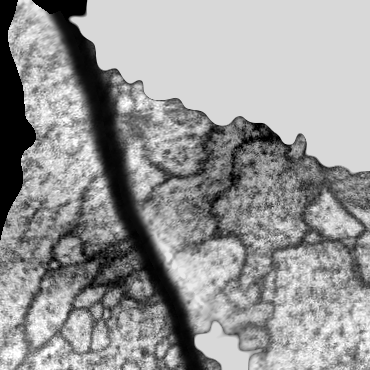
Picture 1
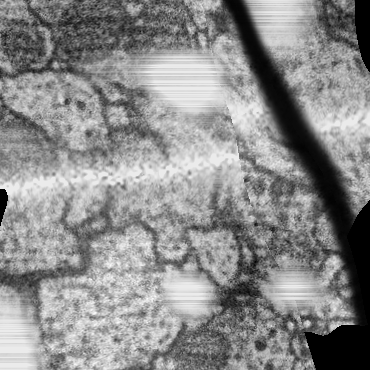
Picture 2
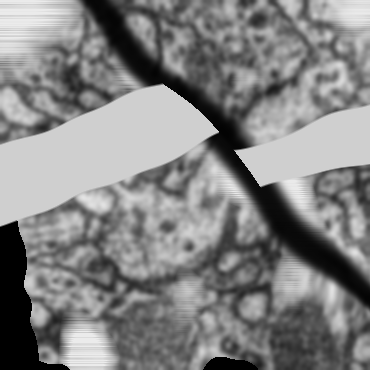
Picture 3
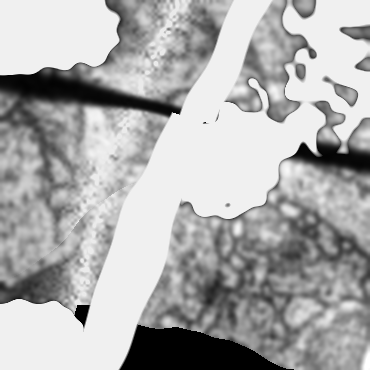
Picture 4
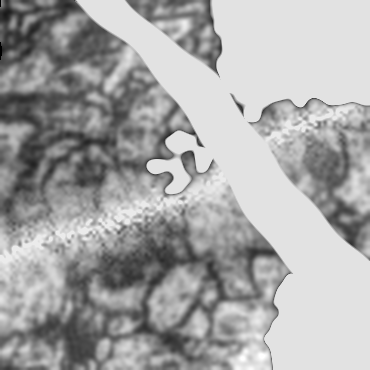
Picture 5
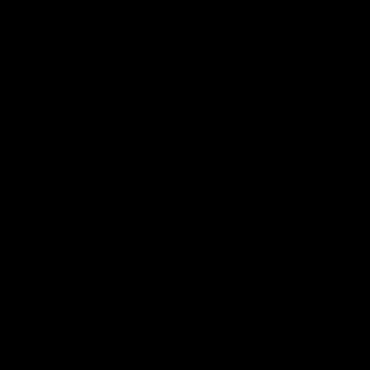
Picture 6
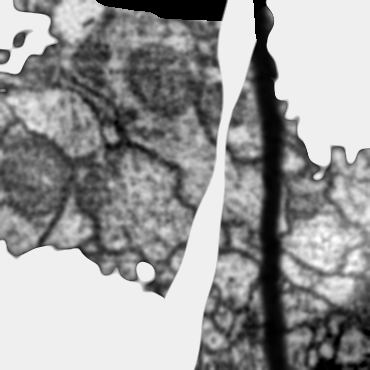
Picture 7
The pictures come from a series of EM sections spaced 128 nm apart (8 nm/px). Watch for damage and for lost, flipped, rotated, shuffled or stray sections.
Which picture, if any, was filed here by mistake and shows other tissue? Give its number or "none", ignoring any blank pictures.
3

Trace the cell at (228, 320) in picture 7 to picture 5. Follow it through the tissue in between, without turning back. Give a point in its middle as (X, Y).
(194, 328)

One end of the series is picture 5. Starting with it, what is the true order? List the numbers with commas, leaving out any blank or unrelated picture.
5, 2, 7, 1, 4

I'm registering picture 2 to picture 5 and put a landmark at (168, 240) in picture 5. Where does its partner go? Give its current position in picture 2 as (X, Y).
(235, 223)

